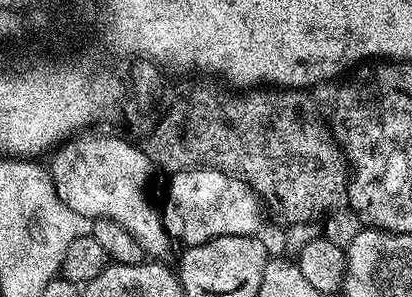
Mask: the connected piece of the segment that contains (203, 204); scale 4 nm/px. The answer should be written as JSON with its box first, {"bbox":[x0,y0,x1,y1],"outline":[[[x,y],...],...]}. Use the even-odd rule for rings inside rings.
{"bbox":[162,170,261,247],"outline":[[[187,170],[171,175],[167,181],[168,199],[162,205],[162,217],[169,239],[176,241],[177,238],[185,247],[190,247],[218,236],[259,231],[261,199],[241,178],[217,170]]]}

